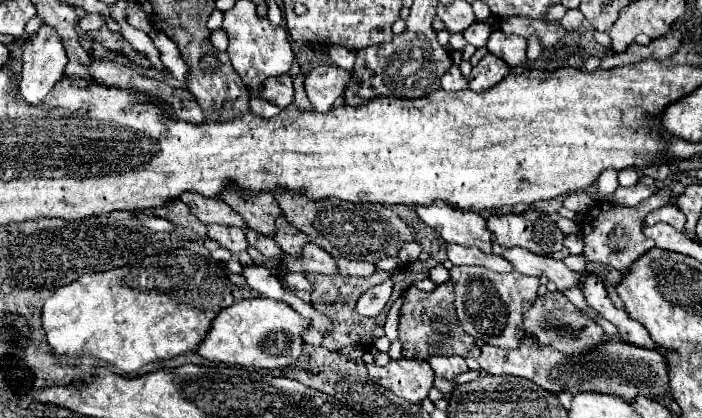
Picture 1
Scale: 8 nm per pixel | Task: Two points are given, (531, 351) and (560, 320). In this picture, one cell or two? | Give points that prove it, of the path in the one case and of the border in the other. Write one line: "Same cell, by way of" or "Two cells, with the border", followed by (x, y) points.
Two cells, with the border (527, 334), (535, 335), (541, 346), (549, 345), (566, 355), (581, 355), (592, 350), (598, 343), (613, 340)

